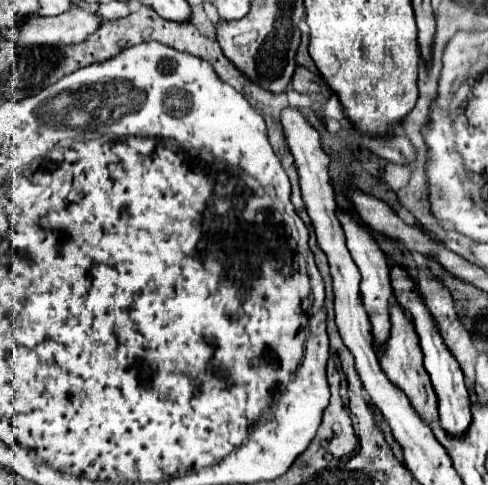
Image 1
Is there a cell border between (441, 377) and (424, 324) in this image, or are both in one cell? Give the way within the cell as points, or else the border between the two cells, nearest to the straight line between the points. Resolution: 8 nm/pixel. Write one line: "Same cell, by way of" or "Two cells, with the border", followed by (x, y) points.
Same cell, by way of (431, 347)

